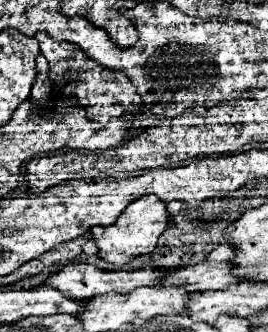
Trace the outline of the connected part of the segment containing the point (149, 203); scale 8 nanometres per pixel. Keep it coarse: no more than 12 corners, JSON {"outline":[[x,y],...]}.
{"outline":[[157,196],[133,200],[89,232],[105,262],[151,254],[169,214]]}

